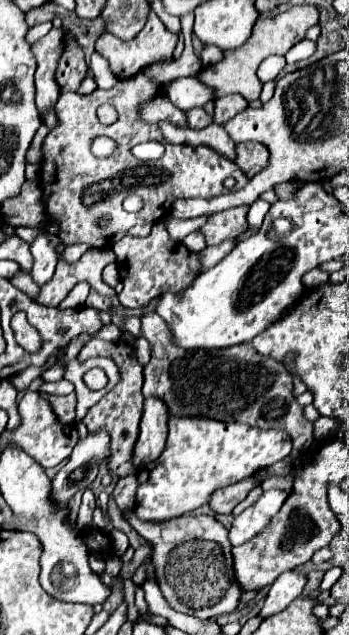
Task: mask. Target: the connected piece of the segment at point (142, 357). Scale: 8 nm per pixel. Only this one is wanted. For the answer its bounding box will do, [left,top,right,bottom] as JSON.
[135,338,151,366]

